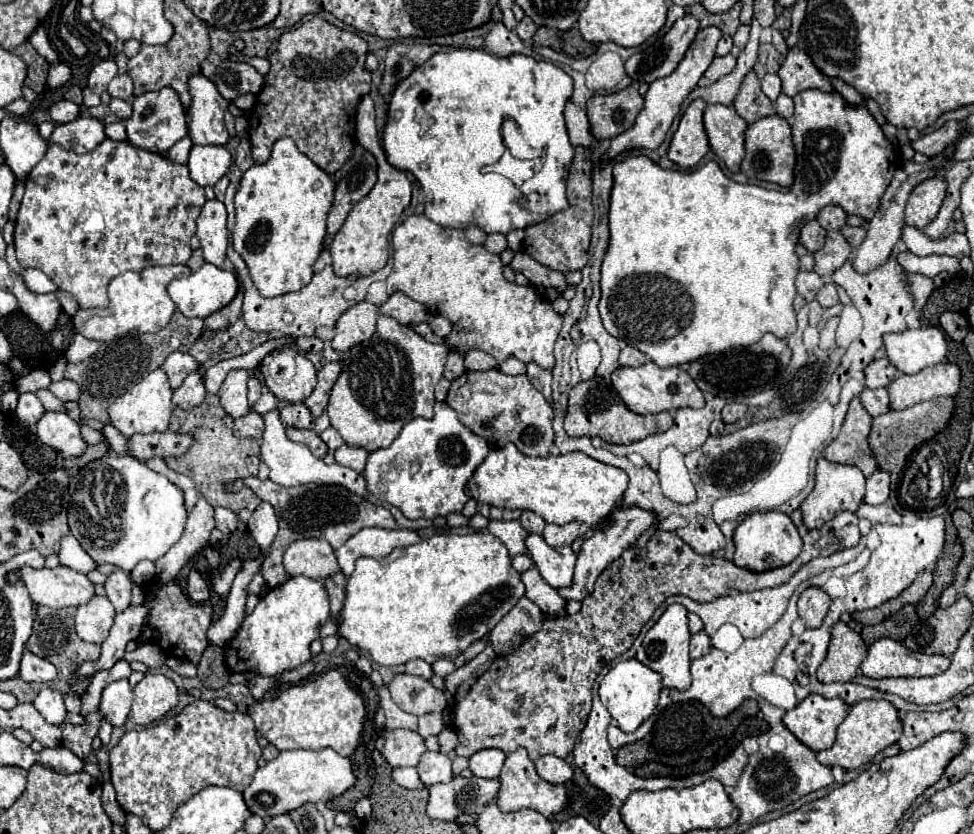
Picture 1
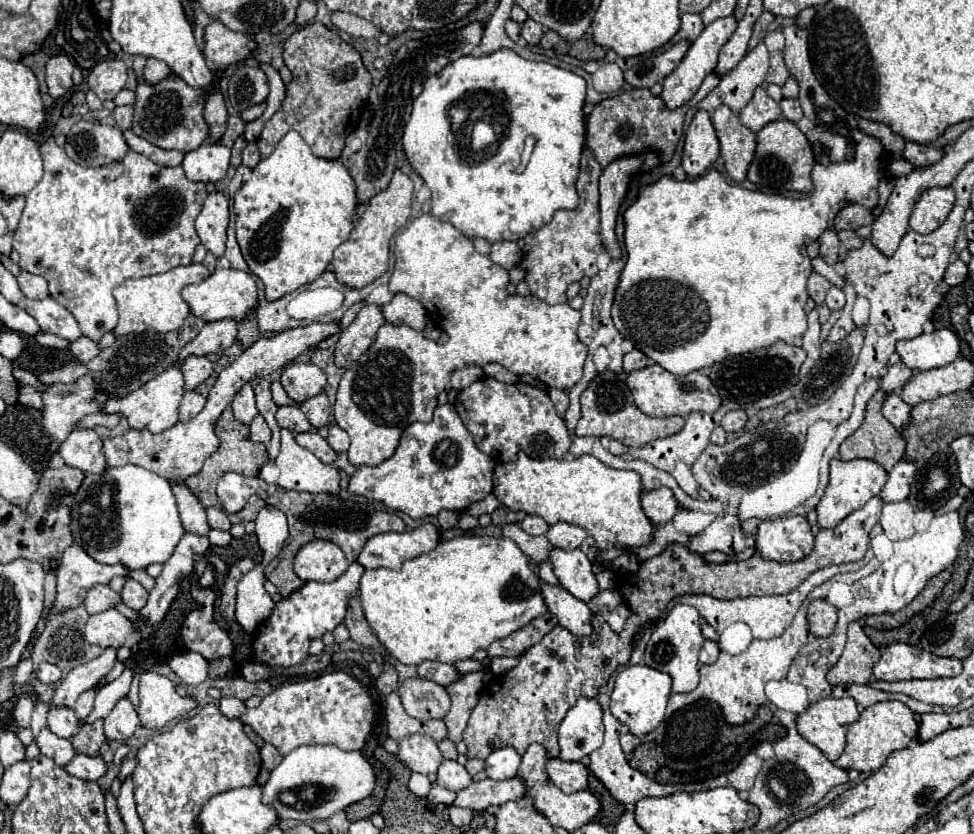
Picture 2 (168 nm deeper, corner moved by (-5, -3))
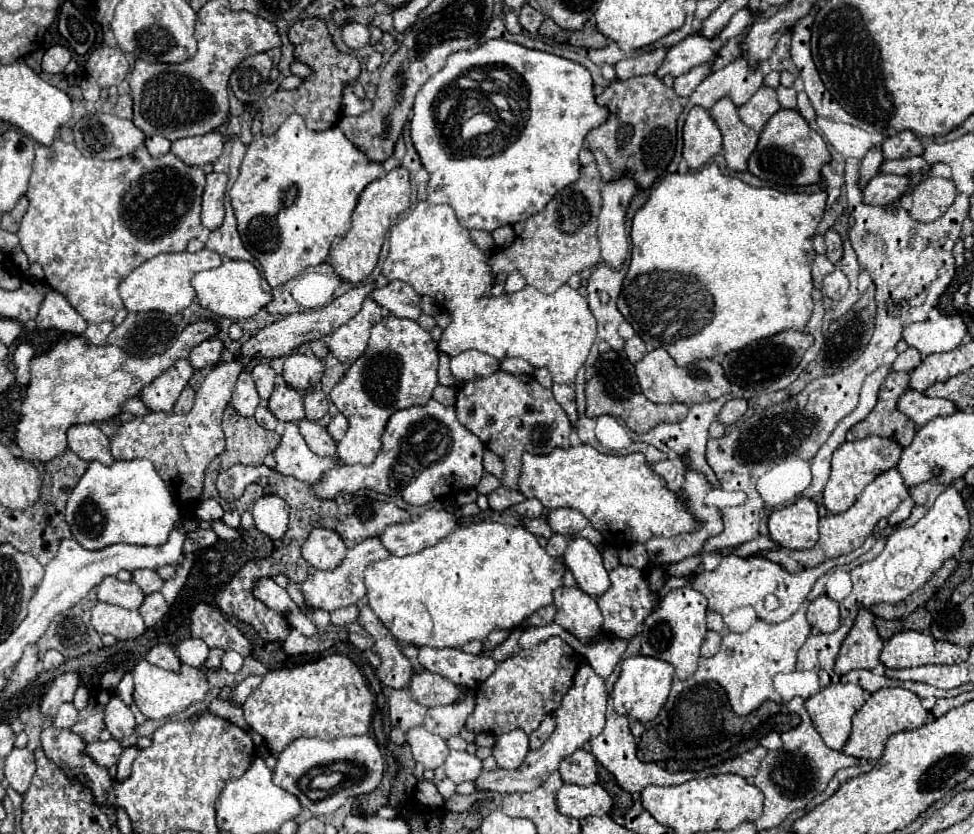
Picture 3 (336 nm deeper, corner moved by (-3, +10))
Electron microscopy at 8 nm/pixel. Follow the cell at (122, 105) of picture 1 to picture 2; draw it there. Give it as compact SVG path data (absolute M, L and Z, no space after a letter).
M133 105L115 107L113 117L115 117L119 129L131 129L131 121L133 121Z

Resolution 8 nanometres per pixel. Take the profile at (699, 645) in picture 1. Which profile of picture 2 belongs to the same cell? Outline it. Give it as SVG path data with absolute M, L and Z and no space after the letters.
M705 641L701 651L699 651L699 663L713 663L719 657L719 645L717 641Z

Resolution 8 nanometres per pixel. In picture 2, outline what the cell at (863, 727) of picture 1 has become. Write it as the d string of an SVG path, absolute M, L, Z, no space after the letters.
M883 701L867 707L861 717L847 731L847 747L843 755L839 755L833 763L841 769L855 769L863 773L877 771L885 759L899 749L905 749L917 737L917 721L913 719L913 711L899 701Z

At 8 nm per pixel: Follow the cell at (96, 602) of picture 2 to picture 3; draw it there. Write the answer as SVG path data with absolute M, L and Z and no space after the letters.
M111 576L97 586L97 598L99 602L117 604L127 610L137 610L145 600L145 592L135 582L119 582L115 576Z

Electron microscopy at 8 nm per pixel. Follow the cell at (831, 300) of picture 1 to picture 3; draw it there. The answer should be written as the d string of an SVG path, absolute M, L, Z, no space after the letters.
M835 268L835 272L825 276L825 280L823 280L823 292L833 302L841 300L847 294L847 288L849 288L849 280L847 280L847 276L839 268Z

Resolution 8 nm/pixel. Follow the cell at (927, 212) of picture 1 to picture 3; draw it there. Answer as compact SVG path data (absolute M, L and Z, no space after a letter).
M925 178L913 192L913 208L909 210L911 218L917 222L933 222L941 218L955 200L955 182L945 178Z

